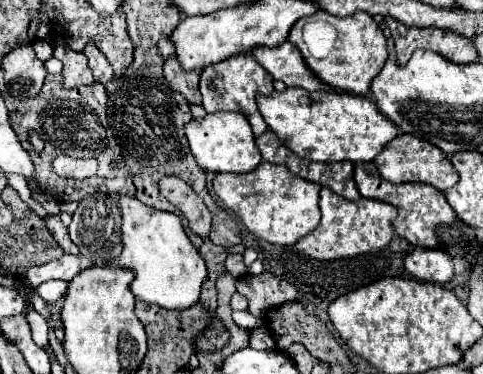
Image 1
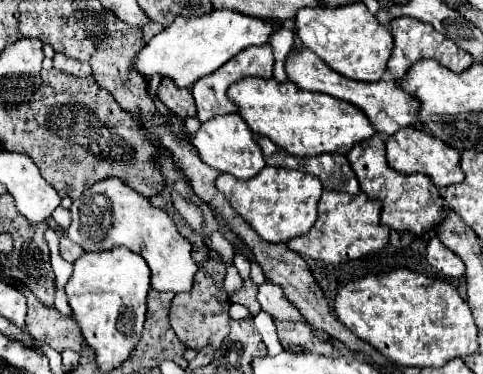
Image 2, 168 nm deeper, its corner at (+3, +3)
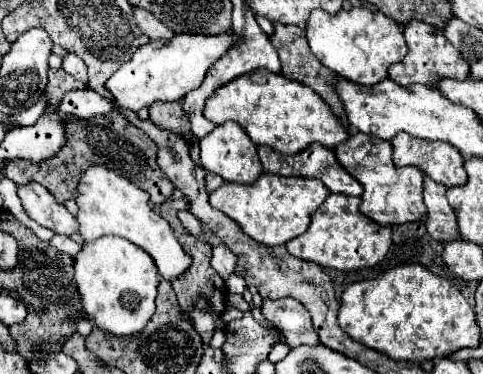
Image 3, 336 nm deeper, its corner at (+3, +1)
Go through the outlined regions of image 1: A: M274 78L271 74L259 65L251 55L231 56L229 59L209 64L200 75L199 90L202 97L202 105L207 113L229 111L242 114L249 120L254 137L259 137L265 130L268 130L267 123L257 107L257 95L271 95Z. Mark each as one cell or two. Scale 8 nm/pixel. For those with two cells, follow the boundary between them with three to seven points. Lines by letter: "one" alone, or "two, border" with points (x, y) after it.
A: one

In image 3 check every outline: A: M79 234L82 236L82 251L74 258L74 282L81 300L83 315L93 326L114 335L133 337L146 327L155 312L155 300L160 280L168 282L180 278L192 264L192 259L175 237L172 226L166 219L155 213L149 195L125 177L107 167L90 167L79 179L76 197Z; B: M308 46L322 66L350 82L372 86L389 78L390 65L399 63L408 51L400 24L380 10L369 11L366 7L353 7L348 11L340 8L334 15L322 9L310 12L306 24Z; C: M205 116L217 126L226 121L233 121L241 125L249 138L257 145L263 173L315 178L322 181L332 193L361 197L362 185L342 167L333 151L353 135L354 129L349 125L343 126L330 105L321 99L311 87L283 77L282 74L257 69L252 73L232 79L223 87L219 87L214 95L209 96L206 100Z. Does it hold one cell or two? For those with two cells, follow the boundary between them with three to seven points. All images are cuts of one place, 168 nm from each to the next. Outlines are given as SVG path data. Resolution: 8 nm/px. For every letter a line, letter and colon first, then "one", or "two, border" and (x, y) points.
A: two, border (85, 242), (108, 234), (126, 238), (151, 258), (161, 279)
B: one
C: two, border (257, 146), (263, 144), (285, 154), (294, 154), (317, 142), (332, 150)

